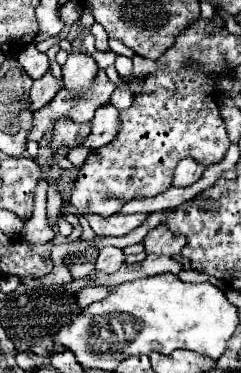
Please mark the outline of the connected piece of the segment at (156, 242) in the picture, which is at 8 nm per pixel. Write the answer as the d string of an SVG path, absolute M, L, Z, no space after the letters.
M164 222L158 224L156 228L152 228L152 230L144 236L146 254L160 254L160 256L170 256L170 258L174 258L176 254L180 254L180 250L182 250L184 246L186 246L186 238L172 234L172 232L164 226Z

